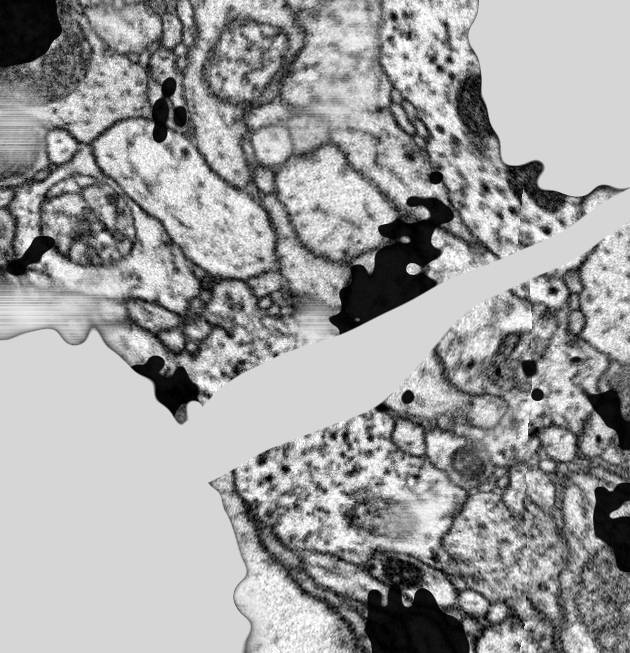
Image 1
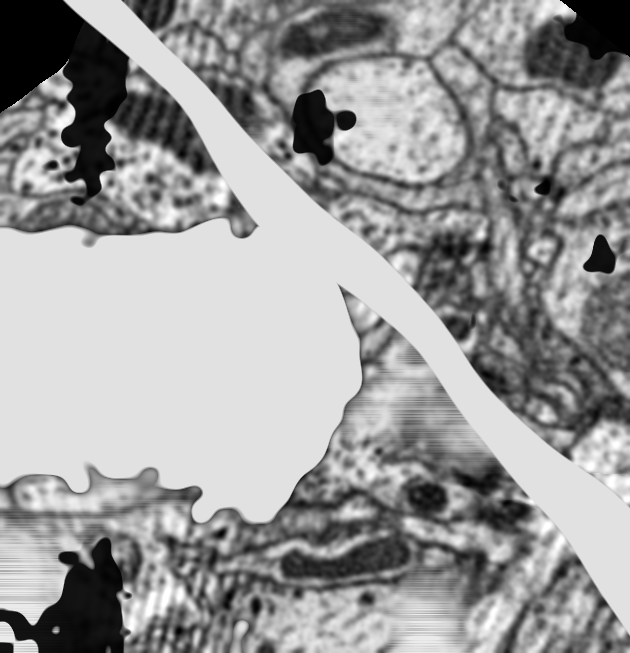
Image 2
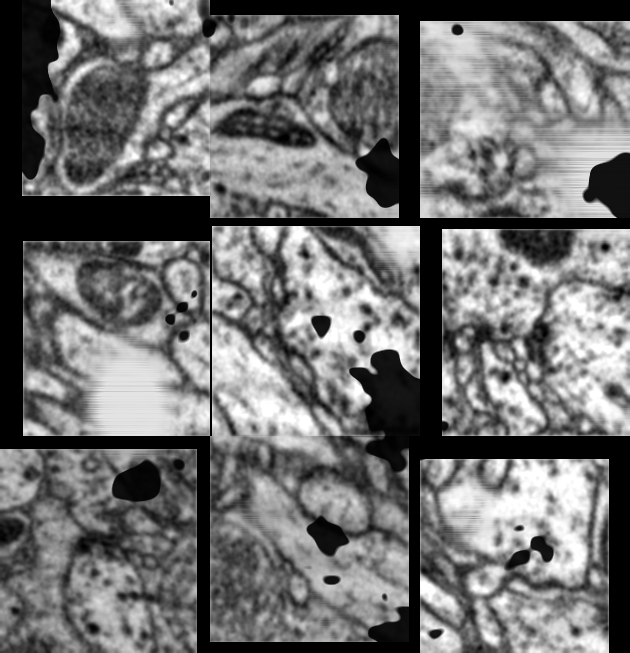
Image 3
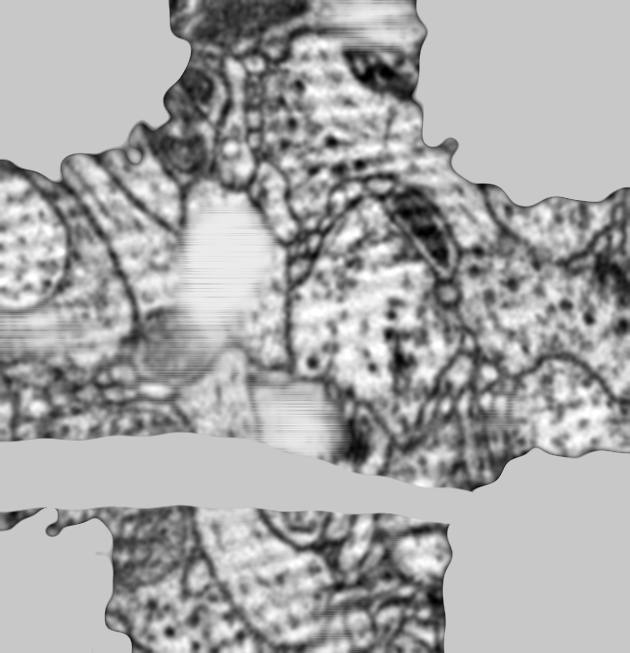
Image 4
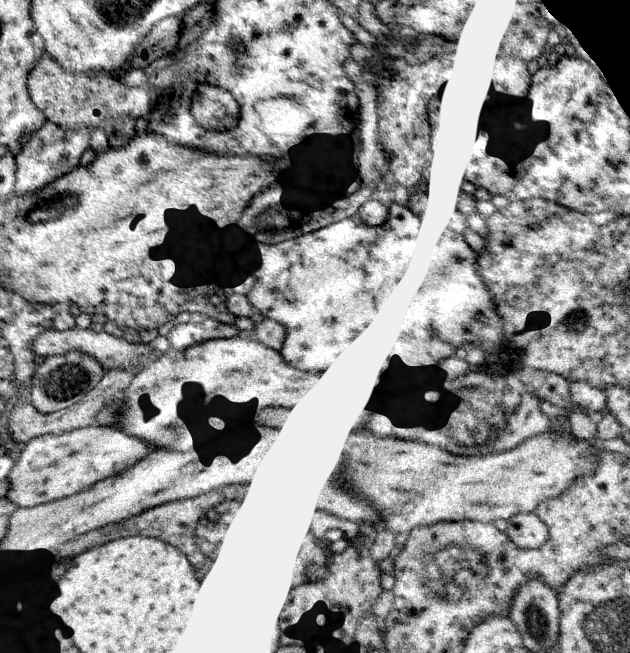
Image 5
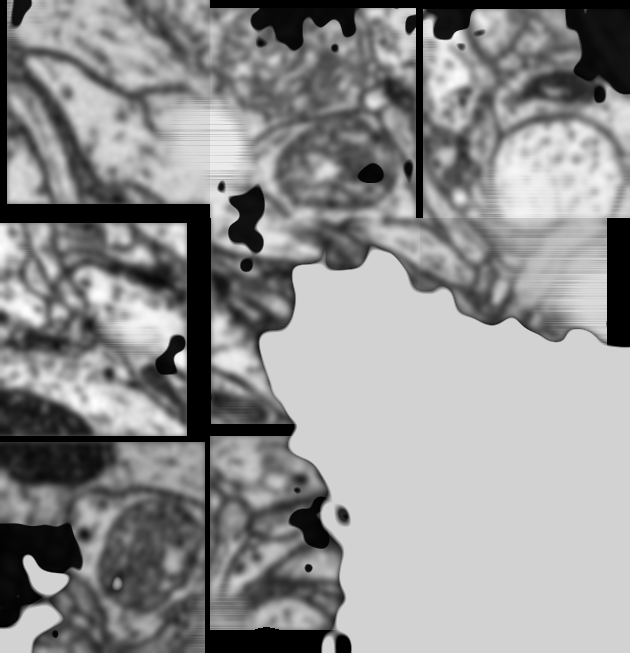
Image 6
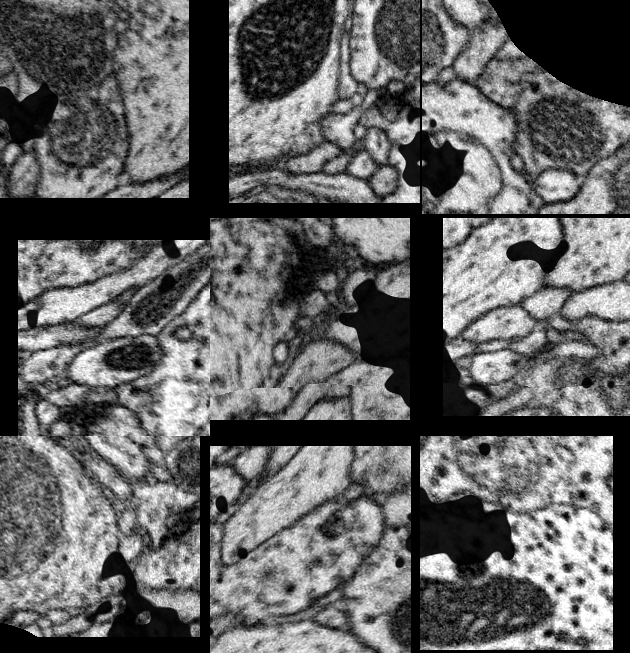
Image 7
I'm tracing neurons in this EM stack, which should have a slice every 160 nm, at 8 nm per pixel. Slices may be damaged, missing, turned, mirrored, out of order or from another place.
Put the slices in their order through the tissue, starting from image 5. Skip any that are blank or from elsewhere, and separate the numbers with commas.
5, 4, 3, 6, 2, 7, 1

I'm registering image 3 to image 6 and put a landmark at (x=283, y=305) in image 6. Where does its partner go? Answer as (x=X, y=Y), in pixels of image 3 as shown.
(x=262, y=309)

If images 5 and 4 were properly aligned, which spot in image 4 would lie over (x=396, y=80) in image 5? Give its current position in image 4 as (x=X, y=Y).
(x=578, y=307)

